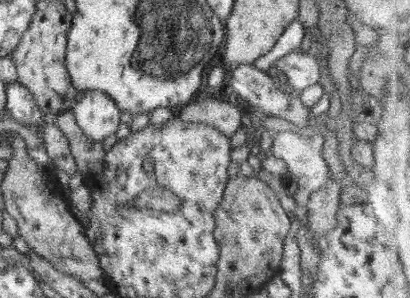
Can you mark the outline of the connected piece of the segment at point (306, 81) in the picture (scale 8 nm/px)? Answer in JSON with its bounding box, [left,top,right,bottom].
[277,48,321,93]

